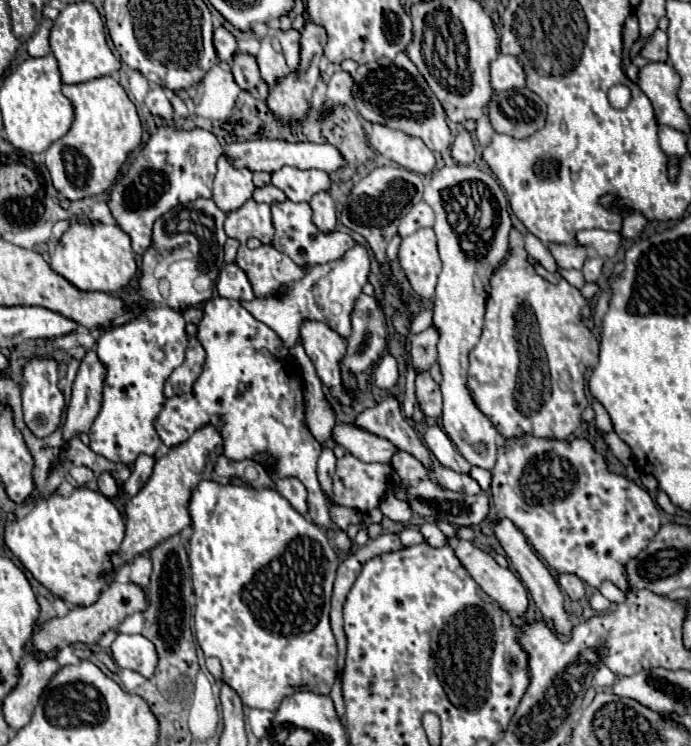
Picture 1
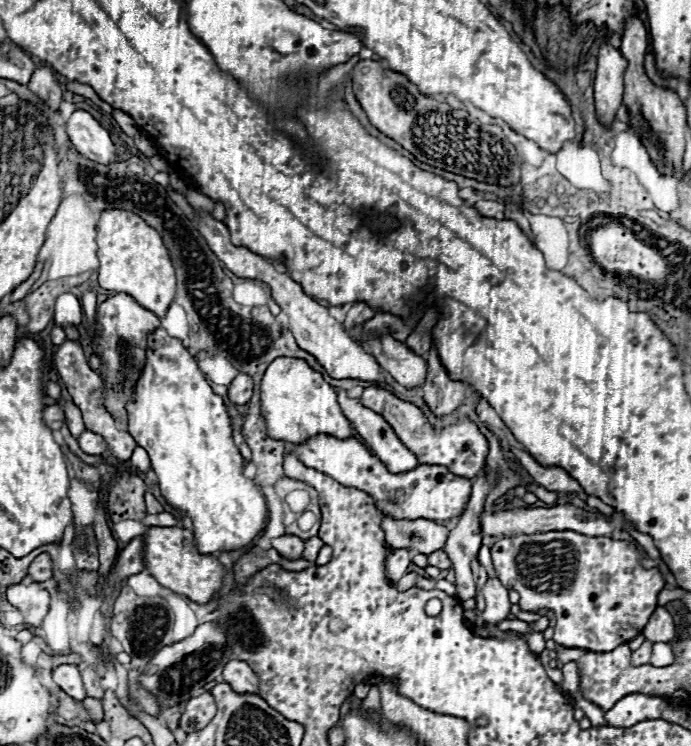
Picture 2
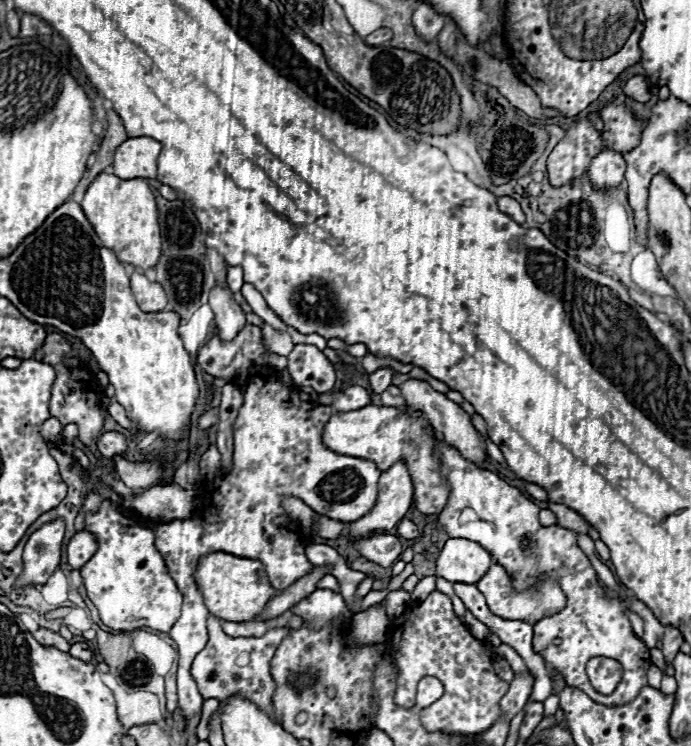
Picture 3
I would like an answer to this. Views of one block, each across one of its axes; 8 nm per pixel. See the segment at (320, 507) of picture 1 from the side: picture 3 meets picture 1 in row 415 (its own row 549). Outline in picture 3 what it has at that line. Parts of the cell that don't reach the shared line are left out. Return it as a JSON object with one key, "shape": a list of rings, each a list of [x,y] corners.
{"shape":[[[246,324],[230,342],[220,340],[216,326],[210,334],[208,342],[198,350],[198,364],[204,372],[236,384],[244,396],[244,404],[234,422],[232,470],[228,474],[220,470],[210,482],[202,482],[202,496],[190,518],[164,522],[154,528],[156,546],[166,560],[170,576],[184,594],[182,616],[168,634],[178,644],[178,698],[186,730],[204,702],[190,676],[194,656],[208,642],[208,610],[194,580],[198,562],[214,552],[230,552],[240,558],[260,560],[270,584],[278,590],[286,590],[296,580],[310,574],[314,566],[304,554],[292,518],[282,508],[282,498],[294,496],[304,500],[312,510],[328,514],[332,520],[354,522],[376,504],[376,484],[382,474],[370,460],[340,456],[324,446],[322,432],[334,410],[300,400],[300,390],[296,386],[286,386],[280,380],[280,372],[266,366],[268,350],[262,344],[258,326]]]}

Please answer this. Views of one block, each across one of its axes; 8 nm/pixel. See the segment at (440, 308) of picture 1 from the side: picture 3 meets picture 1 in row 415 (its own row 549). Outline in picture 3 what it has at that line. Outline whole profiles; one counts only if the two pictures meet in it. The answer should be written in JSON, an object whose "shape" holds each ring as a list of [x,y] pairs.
{"shape":[[[450,538],[436,560],[436,576],[450,582],[476,584],[488,572],[490,560],[490,554],[480,544],[464,538]]]}

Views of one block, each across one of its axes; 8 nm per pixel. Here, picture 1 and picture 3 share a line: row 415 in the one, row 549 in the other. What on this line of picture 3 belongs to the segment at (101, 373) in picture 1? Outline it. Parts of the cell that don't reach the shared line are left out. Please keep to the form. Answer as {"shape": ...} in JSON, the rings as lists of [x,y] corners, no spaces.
{"shape":[[[88,530],[76,532],[70,538],[66,550],[68,550],[70,566],[74,570],[78,570],[80,566],[84,566],[84,562],[88,562],[88,558],[92,558],[92,554],[96,554],[96,550],[98,550],[98,538],[92,532],[88,532]]]}

